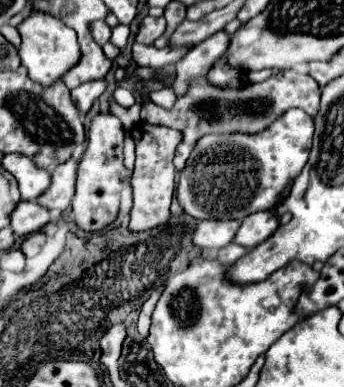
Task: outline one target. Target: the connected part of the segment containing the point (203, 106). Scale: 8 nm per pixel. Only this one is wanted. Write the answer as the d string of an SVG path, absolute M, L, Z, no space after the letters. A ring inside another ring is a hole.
M282 71L272 77L268 77L262 83L254 85L238 85L238 87L216 87L208 81L208 77L196 77L190 81L188 91L180 97L176 97L176 103L172 109L164 109L156 105L154 101L146 101L142 105L142 121L148 121L152 125L166 125L172 129L178 129L184 133L184 141L180 143L180 149L176 149L174 167L178 171L184 169L186 159L194 151L200 137L214 133L214 135L228 135L228 133L246 133L254 135L264 129L268 129L282 113L288 109L300 107L310 117L316 117L320 107L320 87L318 83L304 73L296 71Z

